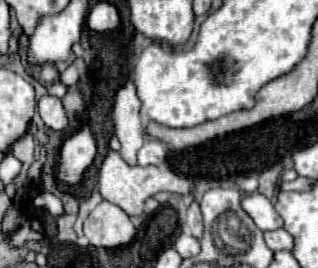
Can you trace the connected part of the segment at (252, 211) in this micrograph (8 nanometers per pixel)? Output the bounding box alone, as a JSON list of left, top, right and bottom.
[241,193,283,231]

